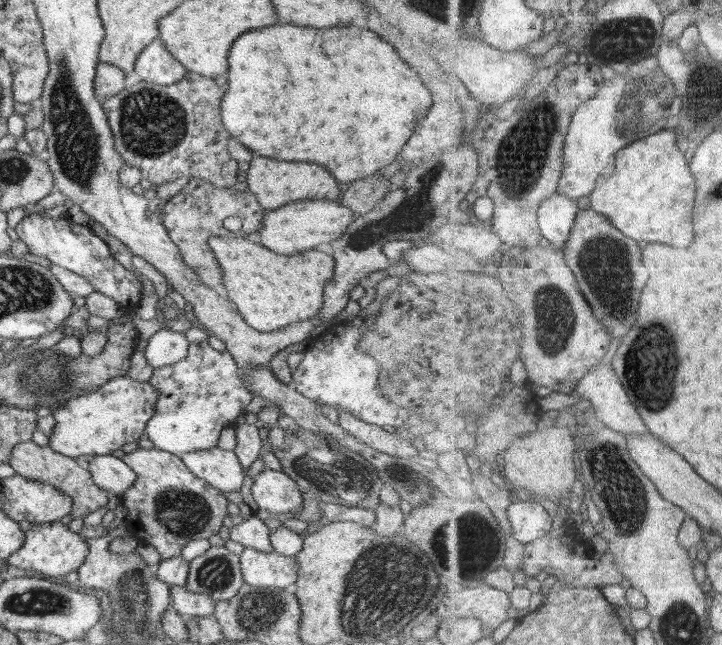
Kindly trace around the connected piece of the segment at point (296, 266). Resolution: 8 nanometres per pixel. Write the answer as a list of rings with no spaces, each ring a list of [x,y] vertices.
[[[253,236],[243,238],[211,237],[208,246],[223,270],[220,289],[235,305],[248,326],[260,332],[272,332],[293,322],[317,315],[324,304],[325,284],[335,273],[335,258],[311,249],[302,253],[281,255],[260,246]]]

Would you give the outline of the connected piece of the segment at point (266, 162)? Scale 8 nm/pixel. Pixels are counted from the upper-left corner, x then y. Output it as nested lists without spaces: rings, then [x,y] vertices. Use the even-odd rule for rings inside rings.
[[[254,158],[249,162],[247,171],[249,191],[254,194],[257,201],[266,211],[276,210],[292,201],[306,201],[326,199],[334,201],[341,196],[339,180],[334,178],[322,166],[306,164],[306,162],[282,162],[272,158]]]

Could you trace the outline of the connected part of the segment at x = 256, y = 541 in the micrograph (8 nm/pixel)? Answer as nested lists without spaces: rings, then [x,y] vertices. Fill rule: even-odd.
[[[257,515],[244,519],[242,523],[232,526],[229,539],[239,542],[245,548],[256,549],[262,552],[272,552],[270,540],[271,530]]]

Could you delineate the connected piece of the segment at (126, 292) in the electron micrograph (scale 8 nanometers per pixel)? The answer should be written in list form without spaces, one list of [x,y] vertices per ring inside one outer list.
[[[29,215],[19,222],[15,230],[18,238],[26,243],[29,249],[29,256],[47,264],[54,264],[62,268],[71,270],[80,276],[86,277],[94,286],[95,290],[105,294],[107,297],[116,299],[121,306],[139,306],[143,286],[116,258],[112,257],[110,248],[103,238],[103,233],[98,228],[91,228],[82,224],[77,224],[71,218],[52,218],[43,215]]]

